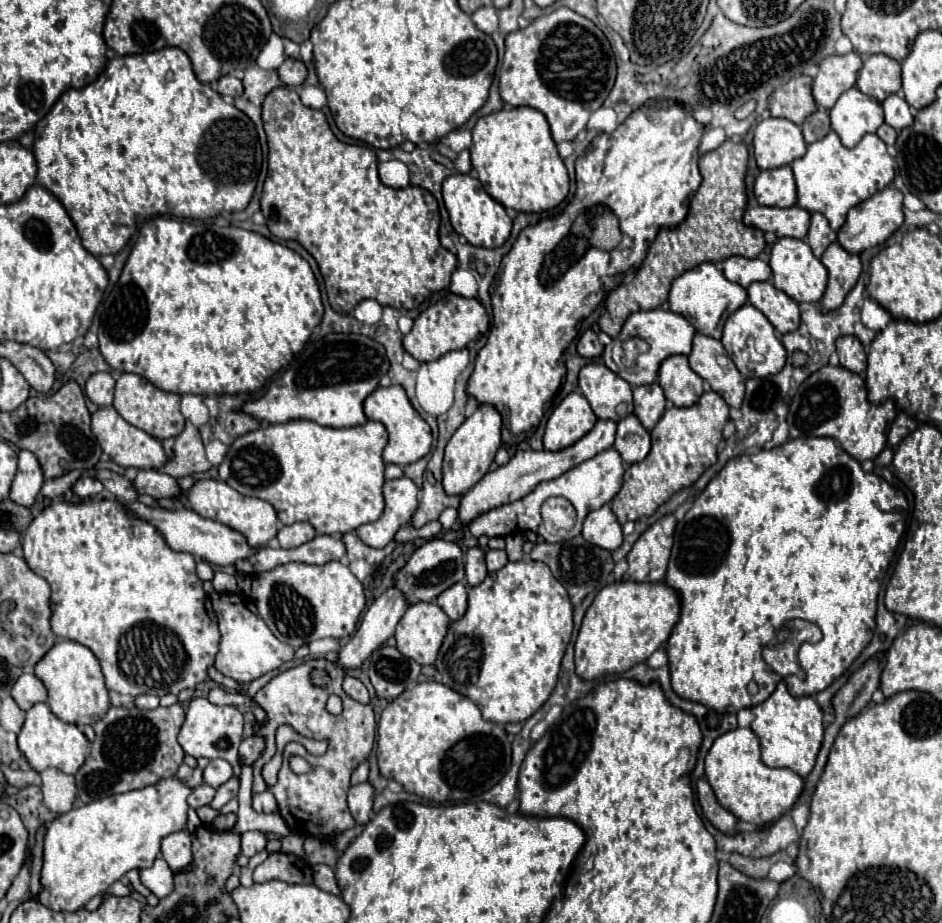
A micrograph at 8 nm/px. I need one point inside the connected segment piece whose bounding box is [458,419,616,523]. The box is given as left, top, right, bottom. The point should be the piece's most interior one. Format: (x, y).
(526, 469)

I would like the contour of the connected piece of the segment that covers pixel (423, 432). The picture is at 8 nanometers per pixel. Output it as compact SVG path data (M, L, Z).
M392 385L388 389L376 389L372 395L368 395L368 399L364 401L364 413L366 413L368 419L380 421L388 429L390 439L388 439L388 445L386 445L384 455L382 455L386 463L394 463L394 465L406 467L406 465L422 459L424 455L428 455L428 451L432 447L430 425L412 407L406 391L400 385Z

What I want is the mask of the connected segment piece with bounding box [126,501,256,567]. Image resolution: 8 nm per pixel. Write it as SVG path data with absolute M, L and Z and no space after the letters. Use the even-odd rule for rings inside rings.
M126 503L126 509L130 509L132 513L136 513L140 519L146 519L148 523L152 523L156 529L160 529L160 533L164 535L166 543L174 549L174 551L184 551L190 553L194 557L202 557L204 561L208 561L210 565L218 565L218 567L226 567L226 565L234 565L240 559L248 559L248 555L254 555L256 549L248 547L248 541L244 539L244 535L240 535L238 531L222 525L220 521L212 521L212 519L202 519L196 511L192 509L176 509L176 511L166 511L166 509L152 509L146 507L142 503Z

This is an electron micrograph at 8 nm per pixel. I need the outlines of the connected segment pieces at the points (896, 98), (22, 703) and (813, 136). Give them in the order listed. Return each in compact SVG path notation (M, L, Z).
M898 93L890 95L890 97L882 103L882 107L884 107L886 123L892 125L896 131L902 131L902 129L906 129L906 127L912 125L912 121L914 121L912 109L910 109L910 105L906 103L906 99L900 97Z
M22 673L12 687L12 697L22 711L28 711L34 703L46 701L46 687L34 673Z
M822 111L812 113L812 115L804 121L802 131L804 131L806 143L814 143L814 141L822 139L824 135L828 135L828 133L830 133L830 117L828 117L828 113L822 113Z

